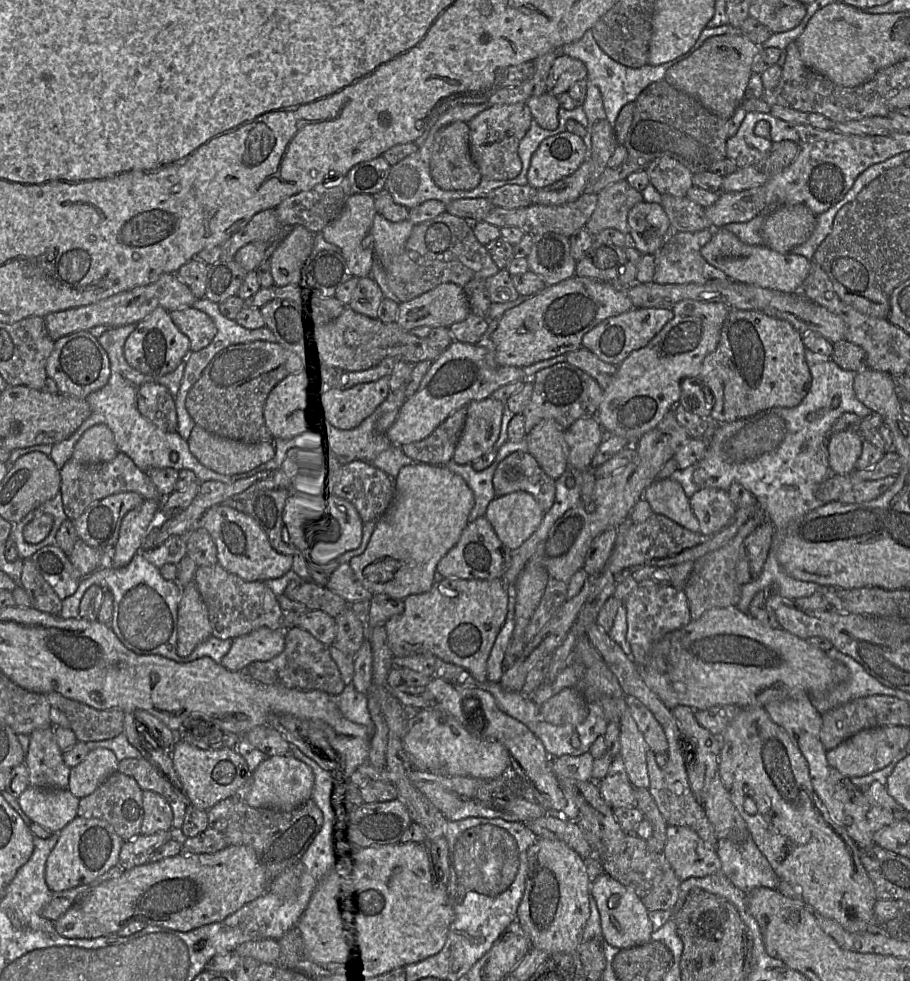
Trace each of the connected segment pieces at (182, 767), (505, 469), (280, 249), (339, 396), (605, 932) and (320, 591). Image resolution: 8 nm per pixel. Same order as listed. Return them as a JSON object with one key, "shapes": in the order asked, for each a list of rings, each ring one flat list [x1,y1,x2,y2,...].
{"shapes":[[[177,738,171,758,186,790,189,804,201,810,208,810,216,803,232,797,250,778,246,761,233,748,201,749,184,738]],[[516,451,504,458,495,470,492,484,496,497,517,491,531,494,544,513,552,507,555,500,555,480,542,470,536,459,528,451]],[[301,225,285,231,285,237,268,259,274,286,295,286,312,251,314,236]],[[389,376,344,390,326,387,318,400,317,411,331,427,349,430,370,416,389,392]],[[606,873,592,877,590,895,595,900,601,922,602,940,620,950,651,941,654,931,649,911,636,893]],[[303,579,299,581,297,585,288,584,283,594,291,600,303,603,308,609,322,610,333,618,349,605,335,589,322,584,317,580]]]}

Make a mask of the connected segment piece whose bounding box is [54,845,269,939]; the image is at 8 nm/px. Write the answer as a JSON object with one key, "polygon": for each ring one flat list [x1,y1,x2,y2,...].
{"polygon":[[228,845,210,854,179,854,160,861,135,866,117,878,94,887,54,921,58,934,70,939,95,939,117,934,131,921,161,926,174,931,188,932,216,923,238,911,242,906,261,896,268,888,268,877,254,849,246,845]]}

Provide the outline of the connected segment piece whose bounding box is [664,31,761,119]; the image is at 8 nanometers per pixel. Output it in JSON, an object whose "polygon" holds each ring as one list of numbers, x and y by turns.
{"polygon":[[740,31,708,38,688,58,670,67,664,80,672,87,694,97,712,114,730,119,746,98,752,66,761,46,745,37]]}

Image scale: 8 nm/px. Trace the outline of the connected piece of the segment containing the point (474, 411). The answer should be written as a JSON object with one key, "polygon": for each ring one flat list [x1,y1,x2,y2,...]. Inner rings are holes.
{"polygon":[[492,397,471,401,466,405,467,416,452,460,471,464,491,450,499,438,504,402]]}

